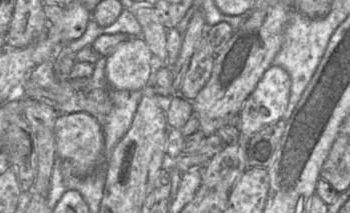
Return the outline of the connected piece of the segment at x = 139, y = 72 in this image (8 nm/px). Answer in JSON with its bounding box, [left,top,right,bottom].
[105,36,155,90]

